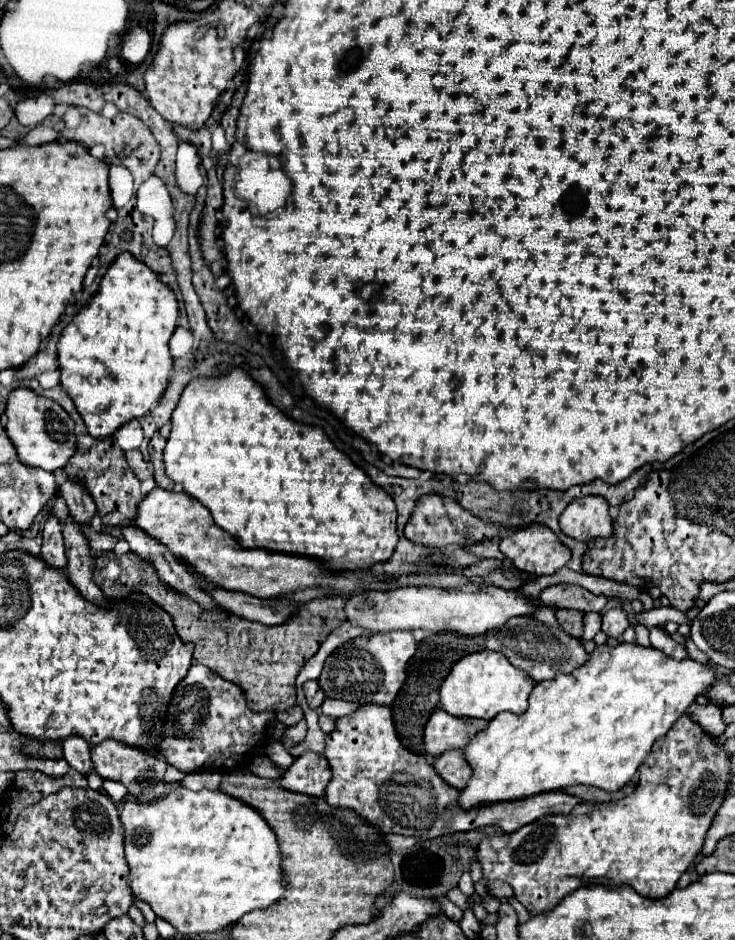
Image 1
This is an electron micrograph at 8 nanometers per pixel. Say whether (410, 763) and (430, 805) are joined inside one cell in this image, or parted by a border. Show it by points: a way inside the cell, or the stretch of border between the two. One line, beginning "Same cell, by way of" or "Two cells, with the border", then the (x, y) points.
Same cell, by way of (424, 784)

